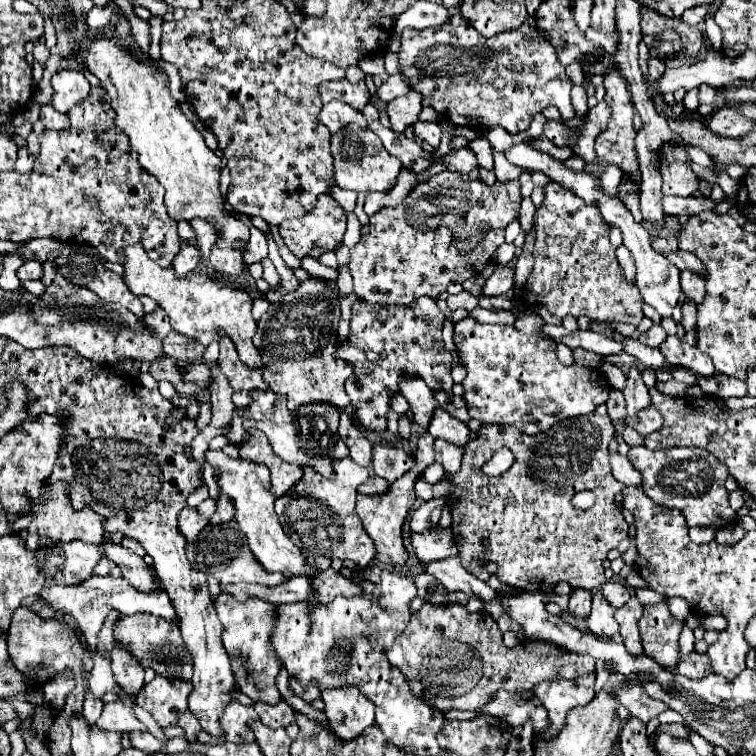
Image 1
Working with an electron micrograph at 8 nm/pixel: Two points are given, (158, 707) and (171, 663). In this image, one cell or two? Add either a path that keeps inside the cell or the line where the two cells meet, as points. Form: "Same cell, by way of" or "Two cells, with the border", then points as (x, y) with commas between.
Two cells, with the border (157, 675), (162, 675), (166, 678), (181, 678), (185, 681), (190, 681)

